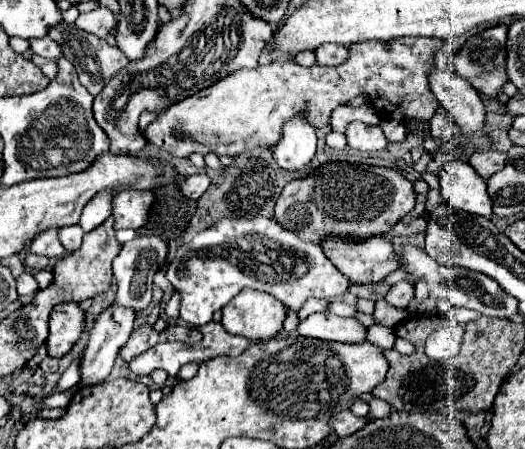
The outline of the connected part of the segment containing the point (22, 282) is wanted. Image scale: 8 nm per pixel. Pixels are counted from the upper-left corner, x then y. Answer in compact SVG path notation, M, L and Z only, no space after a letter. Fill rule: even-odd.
M23 273L23 275L17 279L17 291L19 291L21 297L33 295L37 289L39 289L39 285L37 285L37 281L35 281L35 277L33 277L31 273Z

